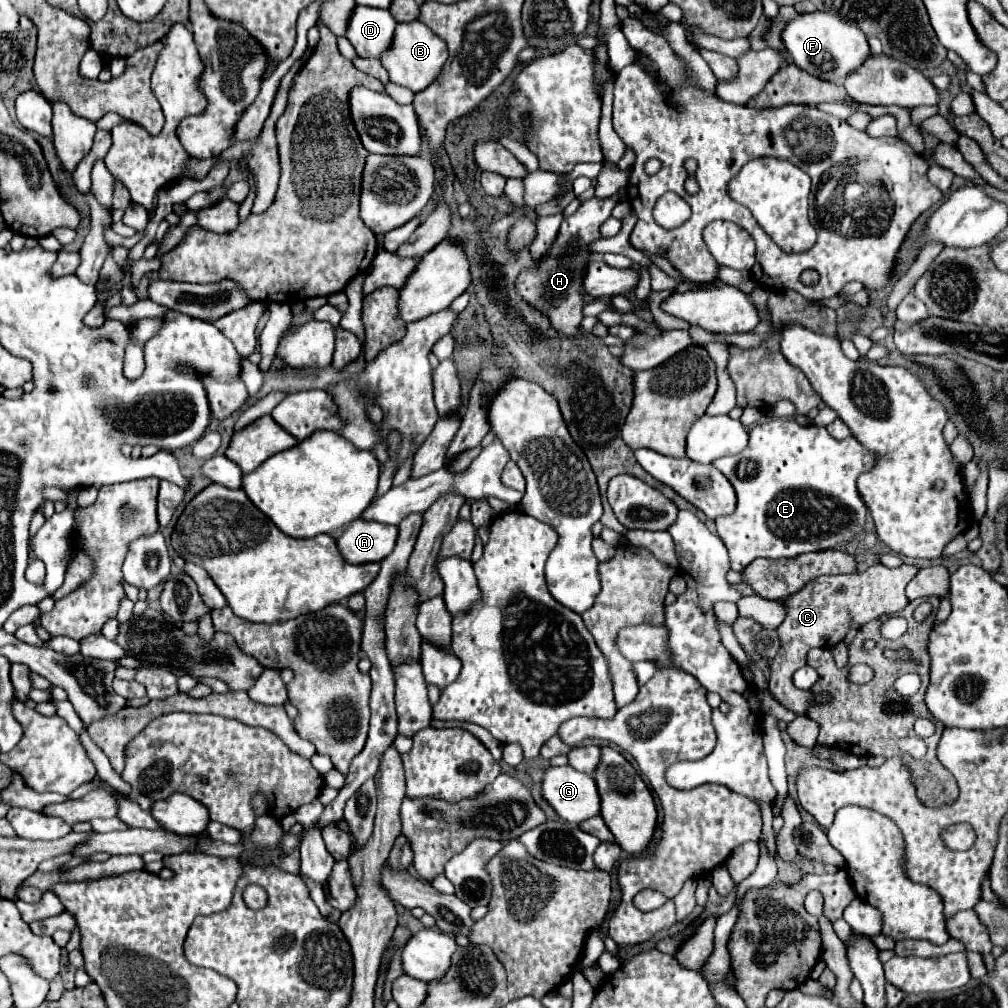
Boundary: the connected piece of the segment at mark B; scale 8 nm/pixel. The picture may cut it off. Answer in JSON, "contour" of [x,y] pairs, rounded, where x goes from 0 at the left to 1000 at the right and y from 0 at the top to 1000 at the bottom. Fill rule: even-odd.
{"contour":[[[407,21],[407,23],[393,25],[391,39],[389,39],[385,51],[381,51],[377,55],[377,61],[379,61],[381,68],[385,70],[389,82],[395,82],[395,84],[405,86],[407,90],[415,92],[415,90],[423,88],[435,76],[442,57],[444,57],[442,43],[429,29],[425,29],[421,23]]]}

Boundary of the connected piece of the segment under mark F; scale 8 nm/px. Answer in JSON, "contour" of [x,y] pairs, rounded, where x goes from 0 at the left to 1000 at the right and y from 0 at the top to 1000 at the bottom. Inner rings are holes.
{"contour":[[[813,11],[796,13],[790,19],[782,21],[774,37],[790,66],[806,72],[812,78],[817,78],[829,84],[835,84],[839,74],[849,66],[853,66],[857,59],[863,55],[859,37],[853,29],[849,29],[849,25],[841,25],[839,21],[833,21],[831,17],[825,17]]]}

